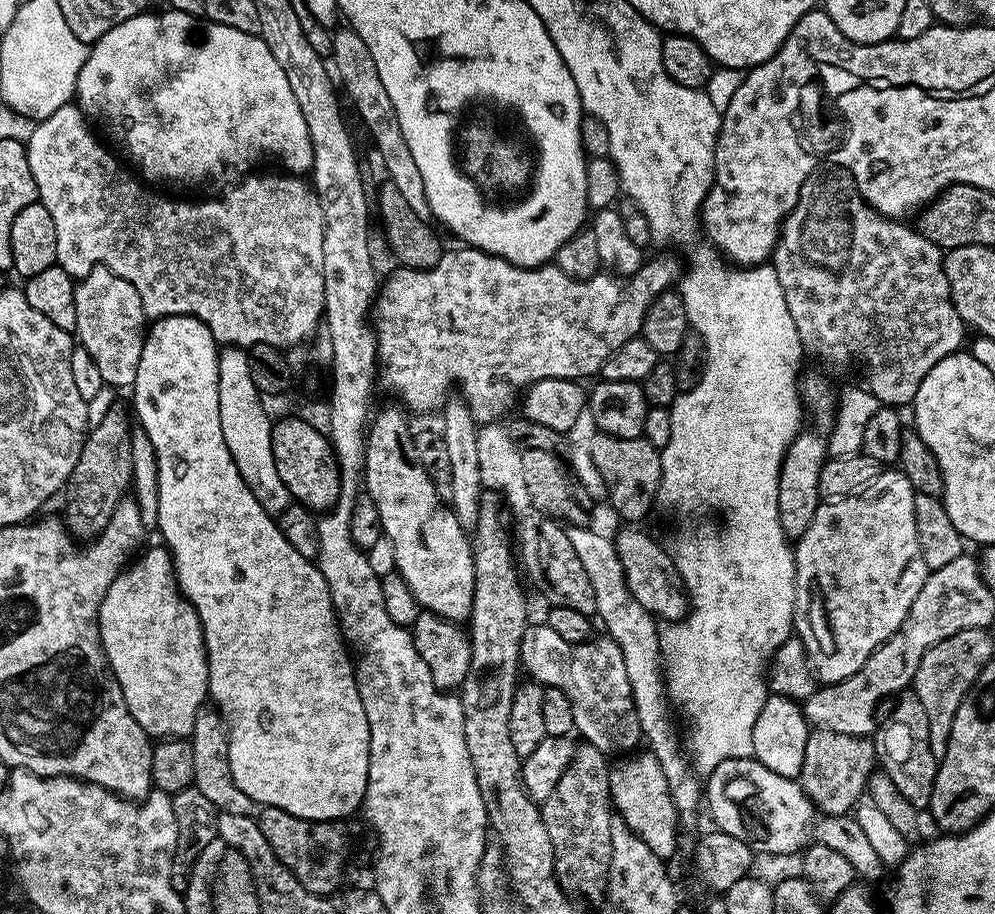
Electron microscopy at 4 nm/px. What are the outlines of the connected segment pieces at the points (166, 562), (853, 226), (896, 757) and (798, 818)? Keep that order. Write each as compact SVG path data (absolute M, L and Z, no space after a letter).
M157 546L149 552L141 551L138 558L117 574L102 598L98 626L108 667L116 676L118 686L122 686L122 694L126 698L126 706L130 706L130 714L134 714L134 722L138 722L150 738L182 740L191 737L196 719L208 700L208 659L202 622L192 603L176 585L172 556L167 548Z
M828 166L821 170L813 171L811 174L804 177L804 184L800 187L800 193L798 194L798 202L794 206L794 210L786 217L783 224L780 226L780 237L776 240L776 248L772 252L770 257L770 263L772 269L778 274L778 282L782 282L782 294L786 298L786 306L790 309L790 318L794 318L794 326L798 330L798 338L800 339L800 347L805 353L813 352L818 359L824 364L829 364L832 368L860 368L860 372L864 375L864 381L862 381L863 387L872 392L873 395L880 400L881 405L884 406L904 406L911 405L912 401L915 400L918 394L918 386L922 386L922 378L926 378L926 374L930 374L930 370L934 370L934 366L938 366L938 362L942 362L942 358L946 358L951 352L961 351L962 345L960 344L964 340L964 332L966 333L966 325L961 320L958 310L954 306L952 301L952 295L950 294L950 286L948 285L948 279L944 273L944 257L945 253L935 244L925 238L921 232L916 231L915 227L909 226L907 223L899 220L891 219L887 216L882 216L880 213L875 212L872 207L865 200L860 197L860 191L856 185L856 180L852 176L851 172L847 168L841 168L839 166Z
M911 690L897 695L894 703L896 705L893 706L892 713L885 720L883 717L882 723L874 733L876 759L882 772L890 777L900 794L917 810L924 810L932 803L934 778L938 767L938 762L930 750L930 726L926 723L926 710L922 710L922 702L918 702L916 693Z
M752 756L746 758L730 758L722 762L718 767L706 776L706 808L712 815L712 820L717 829L750 846L753 853L760 854L765 852L768 856L788 856L791 852L799 853L801 850L809 847L815 841L822 846L830 846L830 850L838 850L846 862L855 872L859 868L866 868L866 856L874 854L874 846L866 842L866 833L862 831L862 826L858 826L855 815L845 814L842 816L818 817L818 809L804 789L800 787L796 780L782 778L782 774L774 774L774 770L766 770L762 762L758 762Z

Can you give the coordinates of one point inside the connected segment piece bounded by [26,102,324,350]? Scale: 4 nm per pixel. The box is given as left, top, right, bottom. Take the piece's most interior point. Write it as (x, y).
(249, 264)

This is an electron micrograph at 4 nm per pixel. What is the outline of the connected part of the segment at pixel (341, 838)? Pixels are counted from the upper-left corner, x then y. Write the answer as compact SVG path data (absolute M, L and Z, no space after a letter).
M266 807L259 809L258 819L262 835L265 836L266 842L270 842L274 854L278 854L282 866L289 868L298 878L298 882L306 886L306 890L319 896L331 897L332 892L338 891L343 886L344 871L347 870L348 859L352 856L352 844L348 841L348 832L343 828L345 826L343 823L335 820L307 820L294 814L286 814L286 810Z

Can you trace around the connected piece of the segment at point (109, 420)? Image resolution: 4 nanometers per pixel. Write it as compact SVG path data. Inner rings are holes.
M112 408L85 435L78 466L70 474L64 496L63 523L80 542L92 542L106 530L120 500L132 482L133 421L120 408Z

